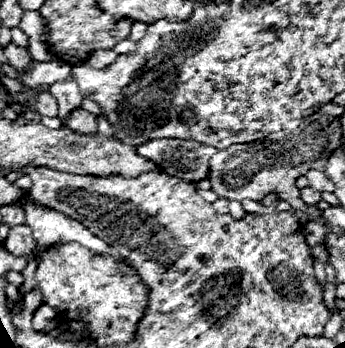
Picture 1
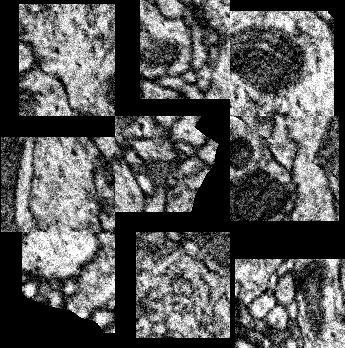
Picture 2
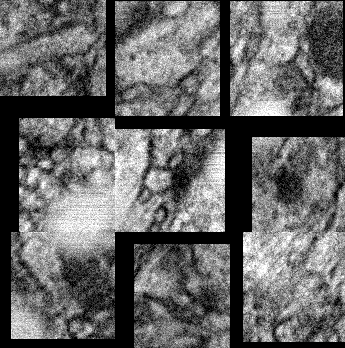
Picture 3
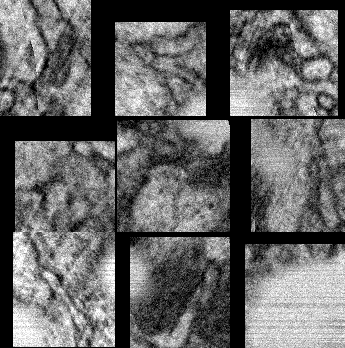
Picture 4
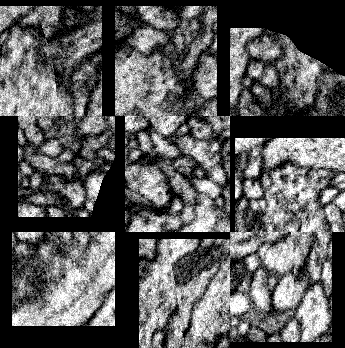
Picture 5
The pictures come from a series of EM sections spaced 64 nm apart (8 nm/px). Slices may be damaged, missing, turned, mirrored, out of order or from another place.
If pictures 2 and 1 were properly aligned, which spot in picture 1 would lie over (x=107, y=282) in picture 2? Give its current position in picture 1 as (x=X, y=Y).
(x=74, y=15)

